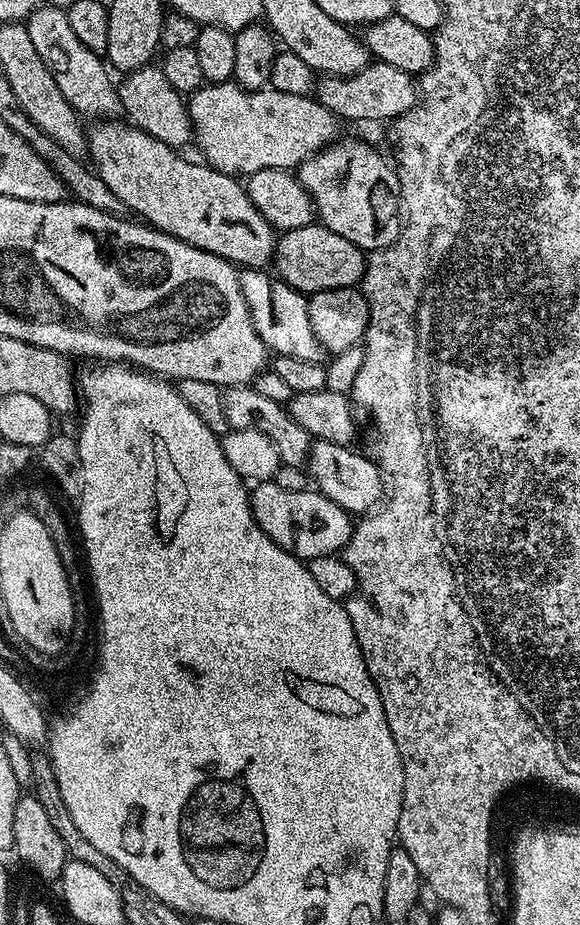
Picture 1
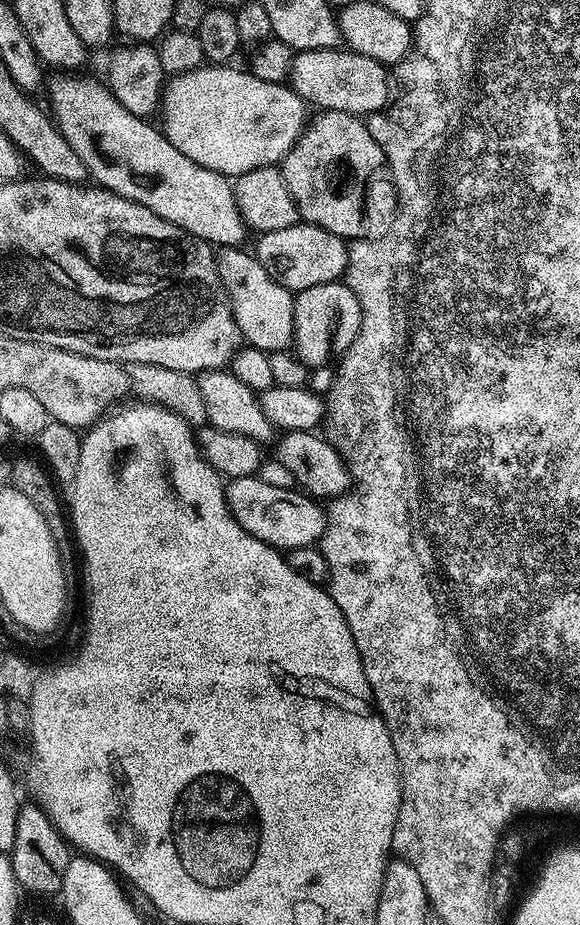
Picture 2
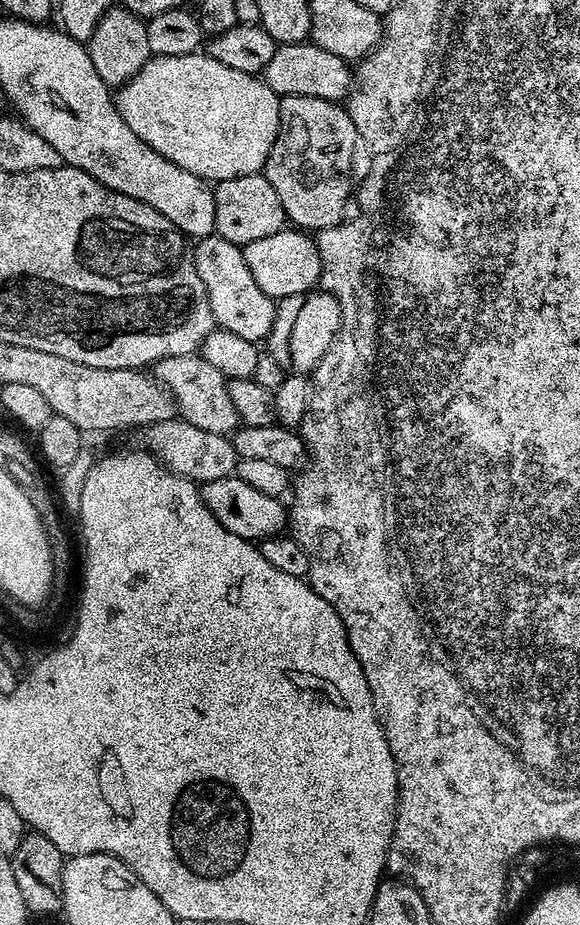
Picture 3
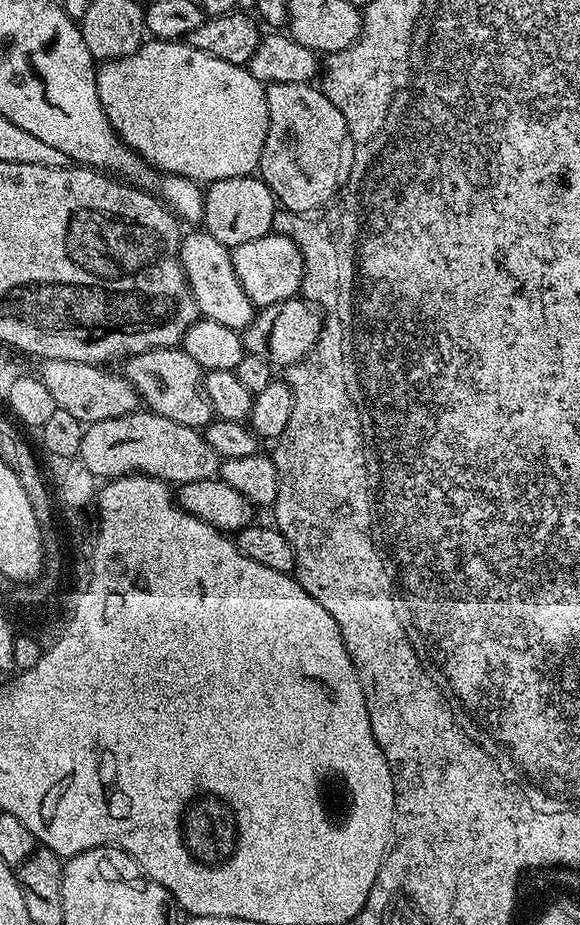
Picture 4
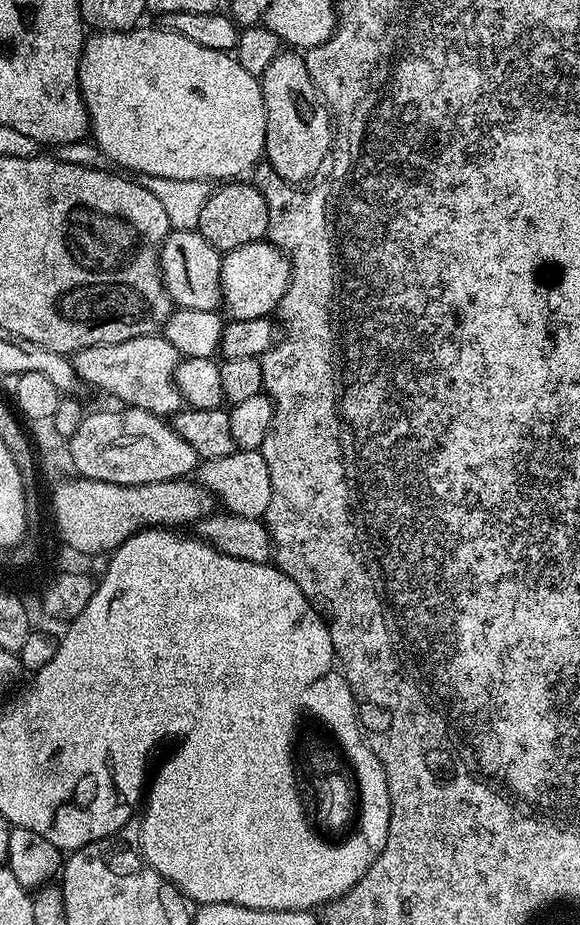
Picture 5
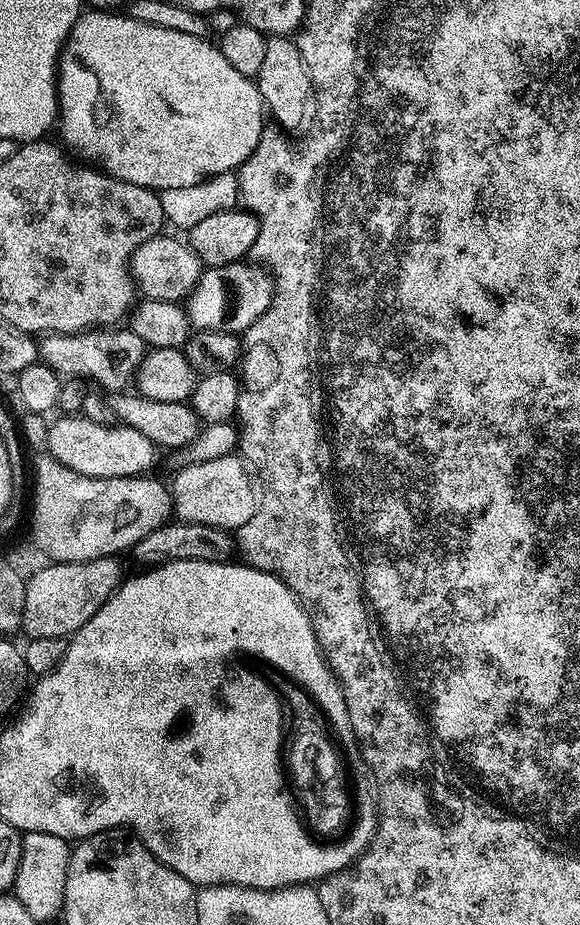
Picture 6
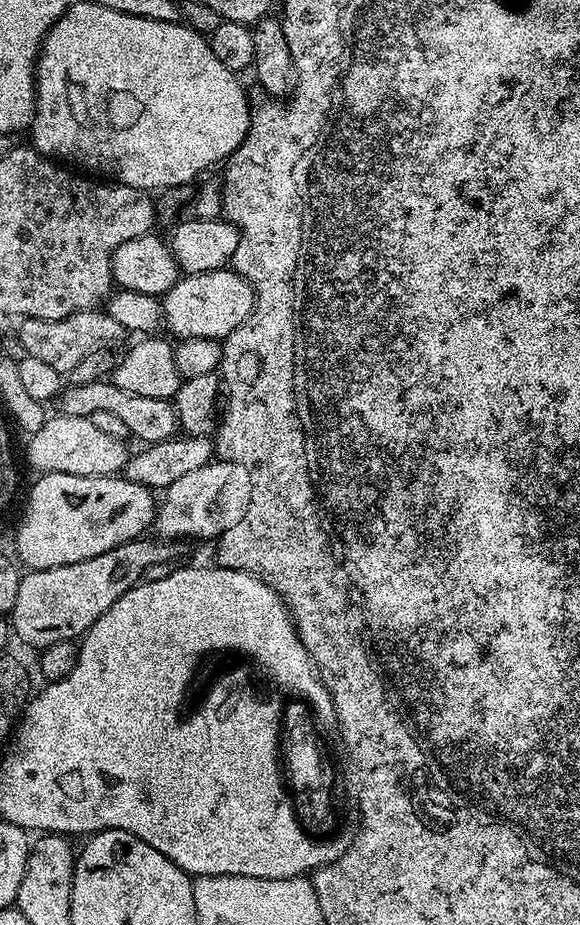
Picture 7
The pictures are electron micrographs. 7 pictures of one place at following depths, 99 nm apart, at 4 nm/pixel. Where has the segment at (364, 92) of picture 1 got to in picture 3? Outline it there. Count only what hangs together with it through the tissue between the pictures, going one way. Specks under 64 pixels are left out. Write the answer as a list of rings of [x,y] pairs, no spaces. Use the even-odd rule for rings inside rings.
[[[311,42],[279,45],[274,50],[274,58],[270,58],[270,63],[263,70],[262,79],[281,98],[309,96],[340,102],[354,87],[354,72],[349,61],[338,58],[338,54],[330,54],[330,50],[322,50],[322,46]]]

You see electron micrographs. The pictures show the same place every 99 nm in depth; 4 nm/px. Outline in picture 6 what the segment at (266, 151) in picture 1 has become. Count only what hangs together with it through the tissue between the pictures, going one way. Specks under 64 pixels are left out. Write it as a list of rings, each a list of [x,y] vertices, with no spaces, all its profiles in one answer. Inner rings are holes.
[[[88,10],[74,22],[68,35],[68,41],[60,51],[58,69],[58,91],[60,93],[59,123],[64,124],[64,140],[77,152],[81,161],[95,166],[108,176],[118,178],[122,182],[130,182],[134,186],[142,186],[153,190],[169,190],[180,186],[192,186],[210,176],[223,172],[236,172],[241,164],[250,158],[254,146],[262,138],[266,130],[266,109],[264,100],[256,88],[255,79],[238,74],[226,58],[222,58],[219,47],[211,44],[211,39],[194,34],[178,34],[178,30],[162,30],[162,26],[146,26],[146,22],[138,22],[126,14],[116,10]]]

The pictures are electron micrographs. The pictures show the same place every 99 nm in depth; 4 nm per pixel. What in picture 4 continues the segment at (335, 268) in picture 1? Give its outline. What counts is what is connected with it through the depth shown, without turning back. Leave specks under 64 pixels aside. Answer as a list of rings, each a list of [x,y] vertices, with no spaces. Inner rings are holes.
[[[269,234],[254,238],[254,242],[242,242],[231,253],[238,280],[257,309],[291,300],[304,287],[304,255],[289,236]]]

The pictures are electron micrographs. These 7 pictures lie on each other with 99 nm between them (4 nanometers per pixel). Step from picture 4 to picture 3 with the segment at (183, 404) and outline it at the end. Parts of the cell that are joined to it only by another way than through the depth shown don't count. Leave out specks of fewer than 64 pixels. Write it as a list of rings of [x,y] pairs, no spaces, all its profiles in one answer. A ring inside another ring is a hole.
[[[204,355],[162,358],[151,365],[150,372],[163,388],[172,391],[179,419],[190,422],[190,426],[198,426],[198,430],[210,430],[210,434],[226,437],[231,437],[232,433],[241,427],[238,410],[234,402],[230,402],[228,380],[215,366],[206,362]]]

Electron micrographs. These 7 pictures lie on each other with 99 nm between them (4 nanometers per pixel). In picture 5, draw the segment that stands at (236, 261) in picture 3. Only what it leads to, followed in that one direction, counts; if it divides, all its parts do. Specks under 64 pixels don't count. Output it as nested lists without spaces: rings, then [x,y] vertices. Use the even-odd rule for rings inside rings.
[[[169,231],[160,251],[160,276],[176,308],[193,308],[215,312],[221,307],[220,261],[222,253],[200,231]]]

